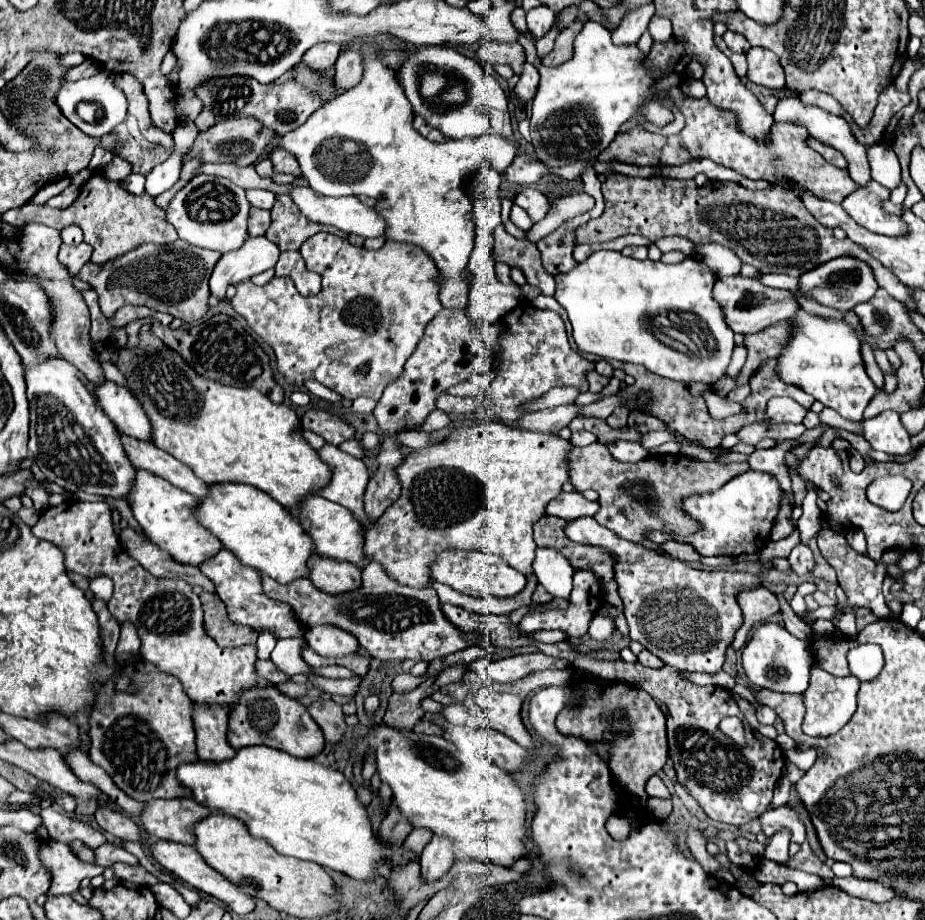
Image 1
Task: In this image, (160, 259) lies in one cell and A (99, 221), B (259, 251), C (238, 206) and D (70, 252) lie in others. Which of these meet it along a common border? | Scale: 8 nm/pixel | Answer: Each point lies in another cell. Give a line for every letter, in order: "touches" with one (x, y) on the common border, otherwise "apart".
A: touches (131, 250)
B: touches (211, 272)
C: touches (198, 246)
D: touches (82, 267)

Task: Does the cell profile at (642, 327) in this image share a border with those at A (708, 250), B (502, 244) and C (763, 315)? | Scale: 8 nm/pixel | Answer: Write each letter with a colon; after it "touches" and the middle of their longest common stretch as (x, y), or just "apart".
A: touches (705, 263)
B: touches (554, 284)
C: touches (721, 307)

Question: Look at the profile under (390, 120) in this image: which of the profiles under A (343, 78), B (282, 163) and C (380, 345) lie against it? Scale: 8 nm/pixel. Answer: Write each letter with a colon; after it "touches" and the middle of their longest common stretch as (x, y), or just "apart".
A: touches (362, 71)
B: touches (292, 154)
C: touches (431, 259)

